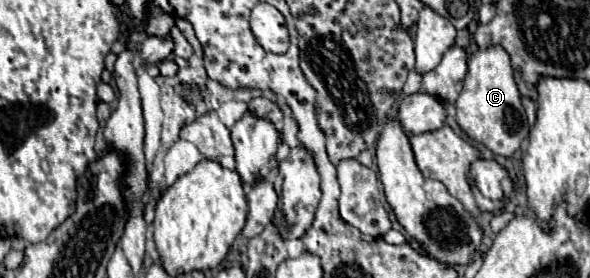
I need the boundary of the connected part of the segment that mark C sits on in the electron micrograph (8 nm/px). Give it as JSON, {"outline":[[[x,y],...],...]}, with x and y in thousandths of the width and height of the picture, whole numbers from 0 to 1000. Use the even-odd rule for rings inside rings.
{"outline":[[[851,162],[814,176],[793,212],[786,313],[773,356],[773,435],[793,493],[820,514],[834,550],[868,565],[885,536],[885,514],[895,493],[895,435],[871,299],[864,205]]]}

